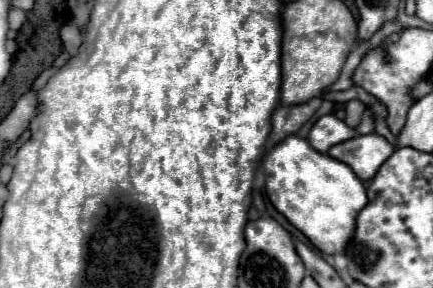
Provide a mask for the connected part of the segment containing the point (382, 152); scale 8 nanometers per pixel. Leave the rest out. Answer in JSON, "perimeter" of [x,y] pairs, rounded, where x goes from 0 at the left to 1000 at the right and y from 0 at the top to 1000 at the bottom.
{"perimeter":[[[852,462],[792,490],[760,517],[760,538],[815,587],[834,628],[852,628],[871,587],[903,545],[912,510],[885,476]]]}

